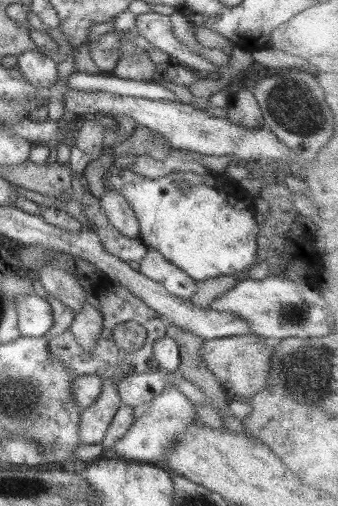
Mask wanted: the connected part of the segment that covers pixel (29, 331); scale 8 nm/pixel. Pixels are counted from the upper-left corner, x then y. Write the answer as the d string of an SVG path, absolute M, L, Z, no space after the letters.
M39 295L18 296L16 311L18 311L18 328L21 336L44 337L54 324L50 302Z

